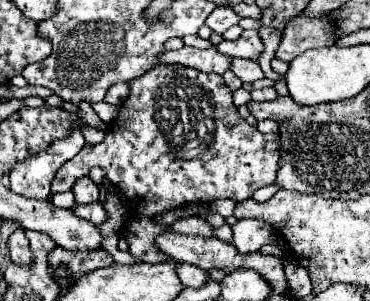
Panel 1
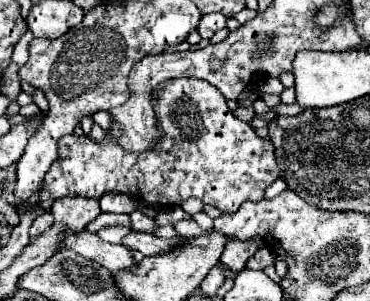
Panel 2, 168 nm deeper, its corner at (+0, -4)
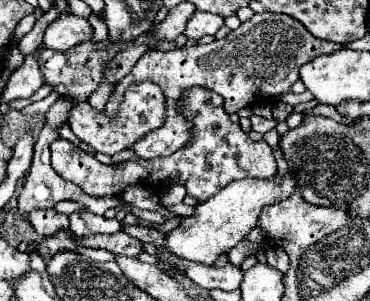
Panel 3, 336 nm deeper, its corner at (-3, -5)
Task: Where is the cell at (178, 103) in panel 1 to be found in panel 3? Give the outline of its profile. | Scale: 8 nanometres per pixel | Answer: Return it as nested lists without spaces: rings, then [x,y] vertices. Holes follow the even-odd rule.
[[[193,89],[189,93],[189,101],[181,105],[185,109],[185,117],[197,125],[197,141],[193,145],[187,145],[185,149],[169,155],[169,157],[157,157],[157,159],[135,159],[127,161],[119,167],[103,165],[93,155],[81,151],[79,147],[71,145],[65,139],[57,139],[51,145],[51,163],[53,169],[65,179],[75,185],[79,185],[87,195],[103,197],[103,195],[119,195],[125,191],[125,187],[135,183],[145,183],[149,187],[169,187],[175,181],[181,181],[187,187],[187,193],[197,197],[199,201],[209,199],[213,193],[219,193],[227,183],[239,181],[245,177],[257,177],[257,179],[269,179],[277,173],[277,161],[273,157],[271,147],[265,141],[251,141],[245,131],[241,131],[239,125],[235,125],[225,109],[221,109],[221,97],[217,93],[209,93],[205,89]]]

